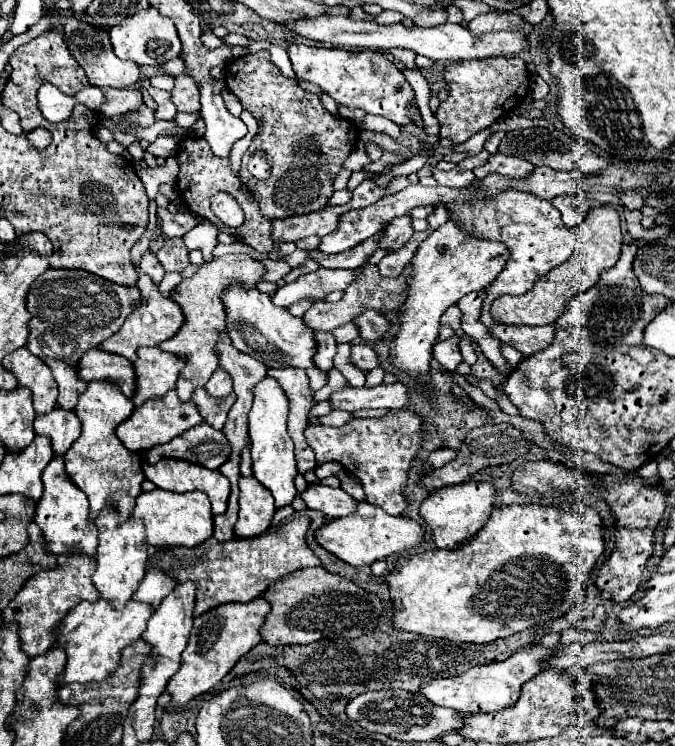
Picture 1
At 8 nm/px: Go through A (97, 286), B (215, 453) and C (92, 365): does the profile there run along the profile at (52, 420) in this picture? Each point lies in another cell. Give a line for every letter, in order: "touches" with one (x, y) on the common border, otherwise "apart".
A: touches (63, 409)
B: apart
C: apart

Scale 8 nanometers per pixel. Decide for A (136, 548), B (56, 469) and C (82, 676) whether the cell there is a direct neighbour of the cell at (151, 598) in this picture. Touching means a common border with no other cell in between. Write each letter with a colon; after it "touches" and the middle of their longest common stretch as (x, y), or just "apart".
A: touches (138, 584)
B: apart
C: touches (142, 602)

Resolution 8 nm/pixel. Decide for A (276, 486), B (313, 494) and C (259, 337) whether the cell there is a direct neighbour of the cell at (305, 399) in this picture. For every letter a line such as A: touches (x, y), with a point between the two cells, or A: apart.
A: touches (283, 390)
B: apart
C: touches (286, 366)

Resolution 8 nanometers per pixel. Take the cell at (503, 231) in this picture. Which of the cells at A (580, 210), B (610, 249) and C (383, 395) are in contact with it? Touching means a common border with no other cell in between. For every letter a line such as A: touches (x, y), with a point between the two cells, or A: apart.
A: touches (560, 216)
B: touches (536, 280)
C: apart

